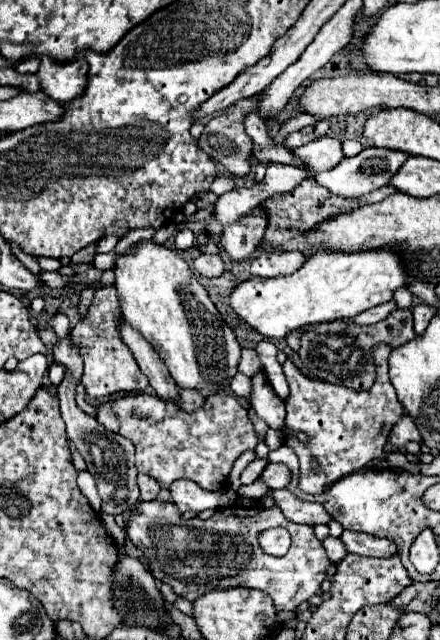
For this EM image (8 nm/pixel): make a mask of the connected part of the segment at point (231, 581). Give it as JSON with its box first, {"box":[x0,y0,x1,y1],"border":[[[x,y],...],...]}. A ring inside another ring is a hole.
{"box":[127,502,331,612],"border":[[[139,502],[127,522],[127,534],[133,544],[143,550],[153,576],[171,584],[175,594],[185,596],[191,602],[211,588],[247,586],[271,596],[277,612],[297,610],[301,602],[307,602],[319,592],[321,582],[327,576],[327,568],[331,566],[331,560],[313,528],[287,522],[279,506],[227,506],[219,508],[211,518],[199,520],[183,518],[173,502]],[[277,526],[287,528],[293,540],[283,558],[265,554],[257,542],[257,534],[261,530]]]}

